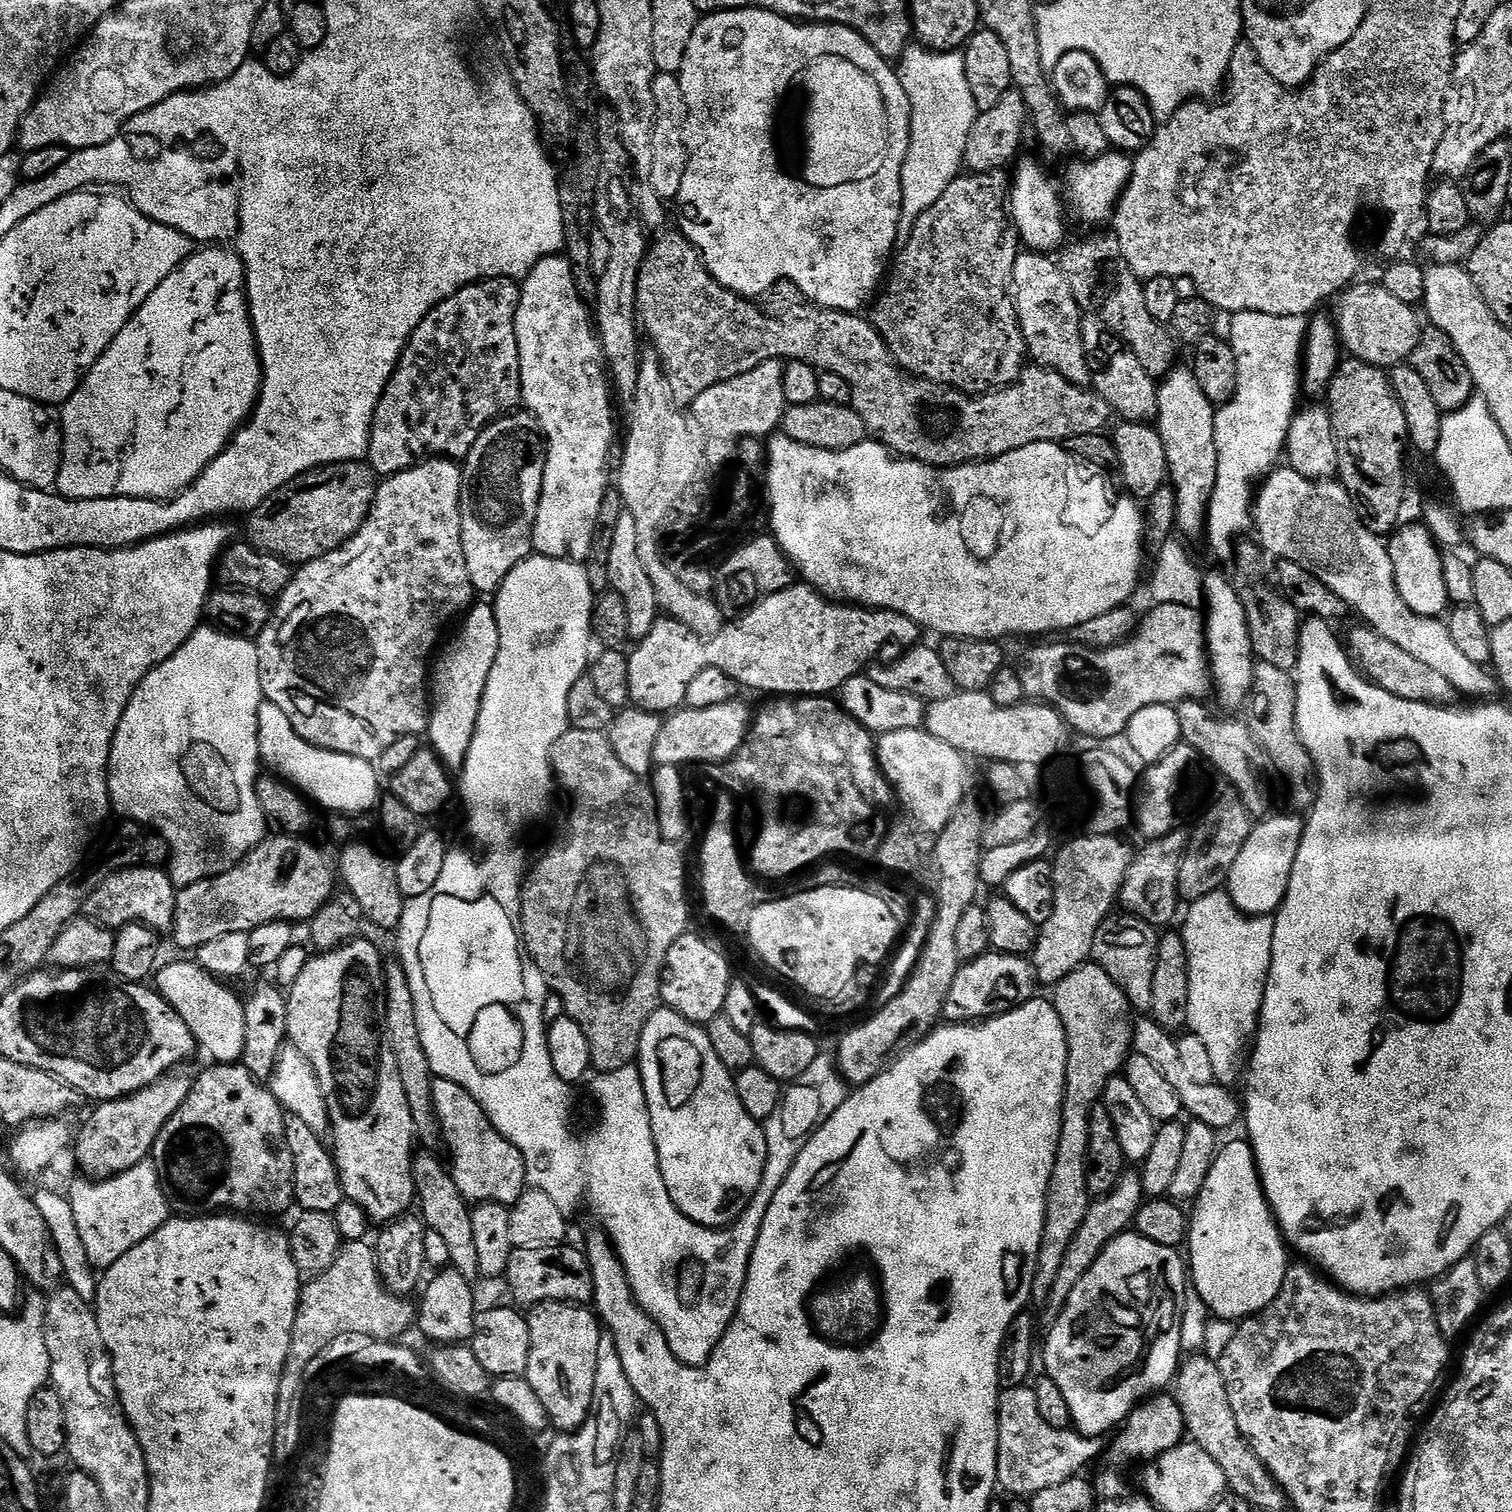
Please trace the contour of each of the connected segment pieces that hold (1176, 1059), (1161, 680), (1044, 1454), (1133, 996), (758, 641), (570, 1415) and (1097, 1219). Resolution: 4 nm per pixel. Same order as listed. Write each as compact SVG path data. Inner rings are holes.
M1140 1018L1135 1021L1133 1043L1135 1055L1150 1058L1164 1074L1170 1086L1179 1094L1180 1102L1185 1113L1192 1115L1193 1121L1205 1124L1217 1130L1232 1128L1242 1120L1242 1100L1231 1088L1224 1088L1221 1084L1194 1082L1194 1074L1186 1067L1182 1054L1178 1051L1179 1039L1169 1029L1162 1027L1151 1018Z
M1157 604L1152 608L1153 612L1148 617L1139 621L1138 627L1134 635L1125 640L1123 644L1116 644L1113 648L1090 648L1083 644L1074 644L1065 642L1065 644L1044 644L1048 642L1040 642L1037 648L1032 648L1024 656L1024 661L1018 664L1018 671L1022 678L1022 686L1026 686L1026 697L1036 702L1047 702L1052 707L1057 708L1065 718L1069 729L1081 732L1084 736L1097 736L1097 741L1108 742L1111 736L1123 737L1127 733L1131 719L1134 718L1138 711L1143 708L1149 708L1155 704L1169 704L1179 706L1186 700L1203 701L1204 696L1208 696L1214 692L1214 679L1212 676L1212 666L1208 656L1208 633L1206 631L1206 616L1199 608L1191 608L1182 605L1166 605Z
M1021 1386L1019 1388L1004 1388L1000 1393L1000 1453L998 1454L998 1484L1001 1489L1004 1488L1008 1492L1013 1492L1016 1498L1030 1498L1034 1494L1038 1494L1038 1490L1047 1490L1050 1486L1058 1486L1058 1482L1066 1482L1067 1480L1079 1477L1080 1472L1096 1455L1100 1452L1099 1439L1091 1436L1085 1436L1083 1432L1079 1430L1073 1430L1071 1427L1056 1428L1045 1417L1044 1412L1040 1409L1040 1400L1036 1397L1035 1387Z
M1129 915L1128 920L1116 919L1109 919L1098 930L1094 938L1092 960L1118 982L1121 991L1127 993L1128 1000L1137 1013L1151 1013L1154 1002L1154 970L1160 936L1153 925L1139 916Z
M793 582L786 590L770 594L733 620L736 620L733 624L732 621L725 623L724 629L717 636L705 638L677 620L657 619L648 637L639 641L635 645L636 649L628 656L631 703L653 714L671 713L684 704L690 682L694 682L696 675L702 674L702 670L707 668L726 670L726 674L730 674L730 678L734 678L745 689L776 692L772 694L784 698L824 696L835 693L850 678L861 675L891 640L901 644L901 649L907 650L917 647L922 635L920 625L906 618L906 614L892 612L888 608L865 608L847 602L833 602L807 582Z
M561 1300L537 1304L527 1317L531 1346L526 1377L548 1411L551 1427L571 1434L588 1421L596 1403L596 1375L602 1369L602 1321L591 1307Z
M1126 1174L1112 1192L1107 1192L1105 1196L1099 1197L1093 1203L1086 1222L1082 1224L1082 1230L1074 1236L1070 1250L1066 1250L1066 1258L1062 1258L1062 1270L1058 1270L1058 1278L1054 1280L1051 1303L1063 1306L1068 1301L1070 1294L1074 1294L1074 1286L1078 1286L1078 1282L1082 1282L1082 1278L1090 1270L1090 1266L1094 1266L1094 1262L1098 1262L1104 1247L1115 1236L1120 1236L1133 1227L1138 1210L1145 1199L1141 1177L1136 1174L1135 1176Z

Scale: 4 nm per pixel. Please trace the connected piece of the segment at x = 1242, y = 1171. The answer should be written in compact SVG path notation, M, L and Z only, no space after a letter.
M1247 1139L1232 1140L1217 1151L1216 1161L1210 1166L1210 1174L1206 1174L1204 1189L1196 1197L1194 1207L1196 1209L1190 1212L1186 1256L1190 1261L1190 1280L1195 1293L1209 1313L1221 1320L1239 1322L1250 1316L1259 1316L1266 1306L1274 1303L1284 1286L1290 1267L1290 1248L1269 1203L1256 1154Z

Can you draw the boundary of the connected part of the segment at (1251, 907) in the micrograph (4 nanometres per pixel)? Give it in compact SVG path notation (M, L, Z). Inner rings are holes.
M1296 814L1276 815L1261 819L1253 827L1228 875L1227 891L1247 916L1272 916L1280 909L1294 870L1294 858L1298 858L1298 846L1302 846L1305 821Z

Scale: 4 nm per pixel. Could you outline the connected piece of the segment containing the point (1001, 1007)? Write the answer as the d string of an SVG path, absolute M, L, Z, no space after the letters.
M989 950L977 960L961 963L958 974L954 974L954 986L950 988L950 994L946 996L943 1019L949 1024L970 1024L995 1020L996 1017L1033 1000L1037 995L1036 988L1038 989L1036 966L1028 956L1015 956Z

